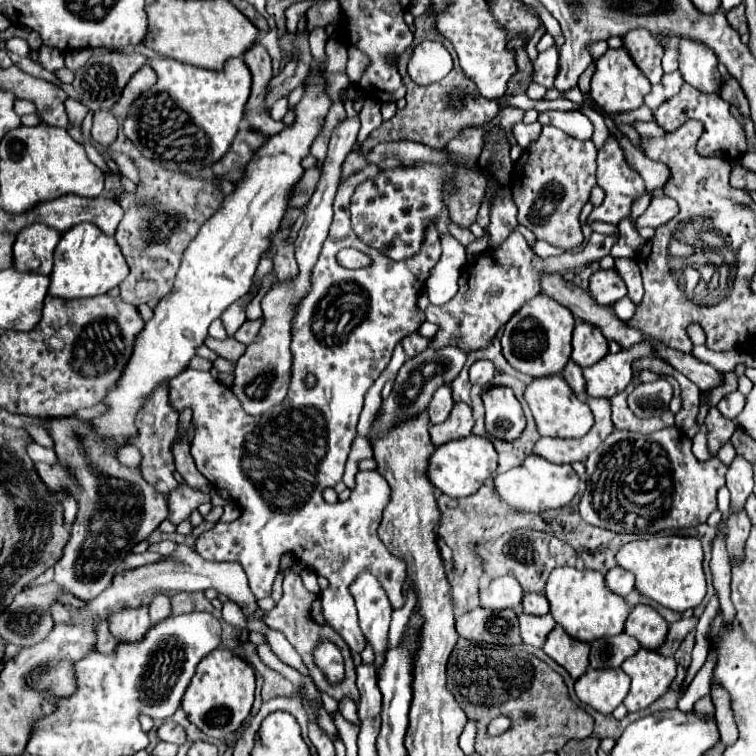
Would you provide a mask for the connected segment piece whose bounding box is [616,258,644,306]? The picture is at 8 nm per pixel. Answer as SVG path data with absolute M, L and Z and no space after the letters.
M616 258L616 270L620 272L620 276L624 278L628 286L628 298L638 306L642 302L644 288L642 288L642 278L640 278L636 260L634 258Z

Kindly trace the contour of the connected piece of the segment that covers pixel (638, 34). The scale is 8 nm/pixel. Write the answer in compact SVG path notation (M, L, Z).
M634 28L622 36L622 44L628 50L630 58L634 60L634 64L638 64L640 70L646 74L646 78L652 84L658 84L664 74L660 66L664 50L658 44L658 40L648 30Z

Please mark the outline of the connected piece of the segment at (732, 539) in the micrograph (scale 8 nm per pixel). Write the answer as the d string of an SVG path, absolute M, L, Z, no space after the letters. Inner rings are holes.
M736 510L732 512L732 516L726 520L726 528L728 528L728 554L734 558L742 558L742 550L744 550L744 542L750 534L752 522L748 518L748 514L744 510Z

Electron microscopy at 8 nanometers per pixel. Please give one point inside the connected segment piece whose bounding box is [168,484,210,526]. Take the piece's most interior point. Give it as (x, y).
(182, 502)

